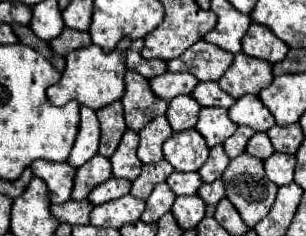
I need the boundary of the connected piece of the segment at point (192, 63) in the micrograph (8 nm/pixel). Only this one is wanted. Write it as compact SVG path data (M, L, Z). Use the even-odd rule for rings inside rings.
M204 39L186 49L178 59L168 61L168 71L190 71L198 81L218 81L232 65L234 55Z

